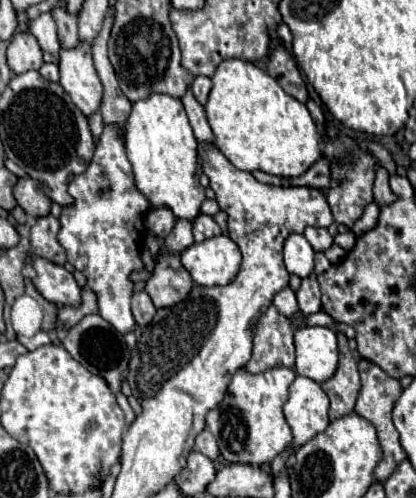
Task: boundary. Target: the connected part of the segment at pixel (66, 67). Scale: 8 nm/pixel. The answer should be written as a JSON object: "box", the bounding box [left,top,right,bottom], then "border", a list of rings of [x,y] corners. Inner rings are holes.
{"box":[59,40,103,116],"border":[[[79,40],[75,48],[61,48],[59,68],[59,84],[69,92],[77,108],[81,108],[85,116],[97,112],[97,108],[101,106],[103,86],[93,66],[89,44],[85,40]]]}

